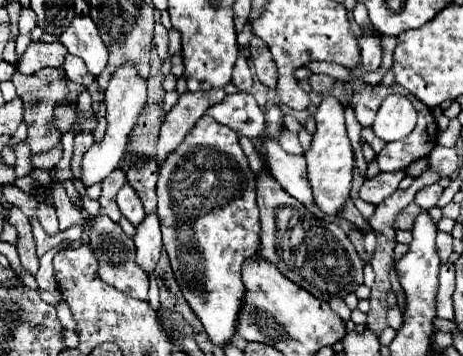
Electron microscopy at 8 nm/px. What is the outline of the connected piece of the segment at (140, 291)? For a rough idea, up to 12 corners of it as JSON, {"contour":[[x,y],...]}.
{"contour":[[95,217],[89,243],[105,283],[147,299],[149,279],[135,265],[133,239]]}

